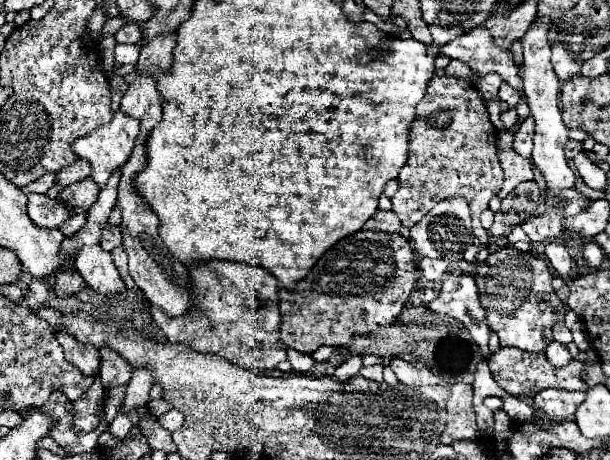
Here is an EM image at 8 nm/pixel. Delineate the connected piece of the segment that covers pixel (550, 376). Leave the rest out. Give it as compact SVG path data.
M501 347L497 353L493 353L489 359L489 369L495 377L495 381L511 395L515 397L533 397L533 393L541 389L567 389L567 391L587 391L587 383L583 379L585 363L573 359L565 367L553 367L549 365L545 353L527 353L513 347Z

